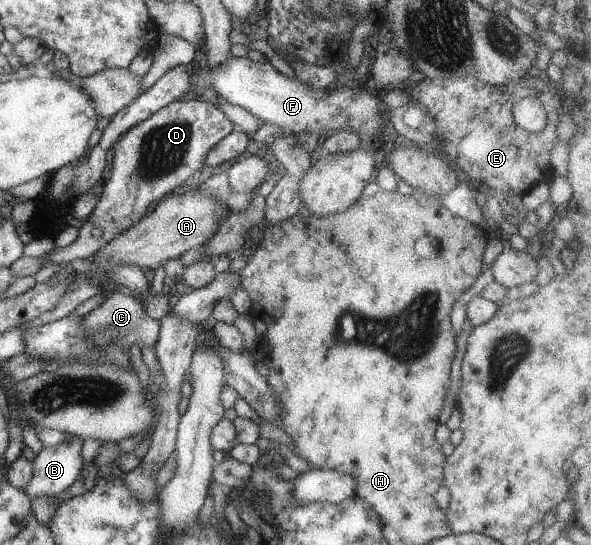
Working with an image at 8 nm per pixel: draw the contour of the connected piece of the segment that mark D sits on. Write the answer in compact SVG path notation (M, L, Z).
M187 97L173 101L160 111L154 112L138 125L125 130L119 136L117 142L113 144L115 151L109 180L99 186L97 190L98 203L78 228L76 241L65 248L53 247L45 256L45 266L49 264L69 265L69 262L75 260L75 258L90 259L93 257L104 245L109 244L116 236L141 220L147 214L149 204L153 204L155 200L161 200L167 194L173 193L173 190L183 184L191 174L203 168L202 164L207 153L233 129L234 124L223 114L217 104L201 101L195 97Z

